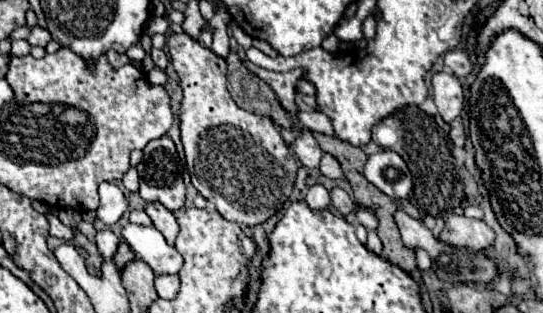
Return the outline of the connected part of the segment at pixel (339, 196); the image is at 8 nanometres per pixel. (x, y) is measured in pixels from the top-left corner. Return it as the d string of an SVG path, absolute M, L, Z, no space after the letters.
M335 187L335 189L331 191L331 203L333 203L333 207L335 207L341 215L347 215L347 213L355 211L355 201L353 201L343 189L339 189L339 187Z

